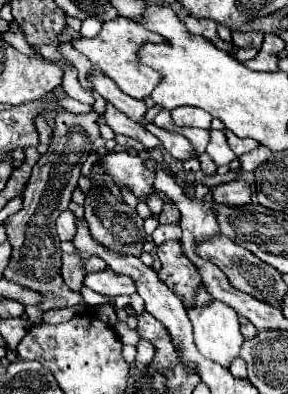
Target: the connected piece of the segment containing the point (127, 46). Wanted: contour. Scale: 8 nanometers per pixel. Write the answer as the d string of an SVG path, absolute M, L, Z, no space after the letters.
M116 17L114 21L102 23L102 29L96 37L90 37L90 39L88 37L76 37L76 39L72 39L72 45L82 55L86 55L92 61L92 65L100 67L120 87L120 91L124 91L126 95L130 95L134 99L144 99L152 93L152 89L158 85L158 79L160 79L158 77L160 73L142 65L138 55L136 55L138 45L142 45L144 41L162 43L158 33L152 33L152 31L144 29L140 23L136 23L128 17Z

